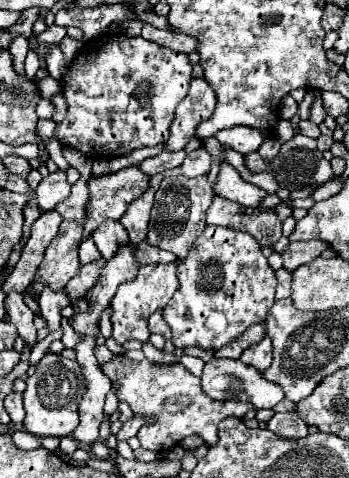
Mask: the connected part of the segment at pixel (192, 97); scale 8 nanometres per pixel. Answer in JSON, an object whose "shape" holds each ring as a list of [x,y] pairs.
{"shape":[[[203,77],[193,79],[187,97],[175,109],[169,137],[163,143],[165,151],[181,151],[189,143],[189,139],[195,137],[197,125],[213,115],[215,103],[217,99],[211,85],[207,85]]]}

